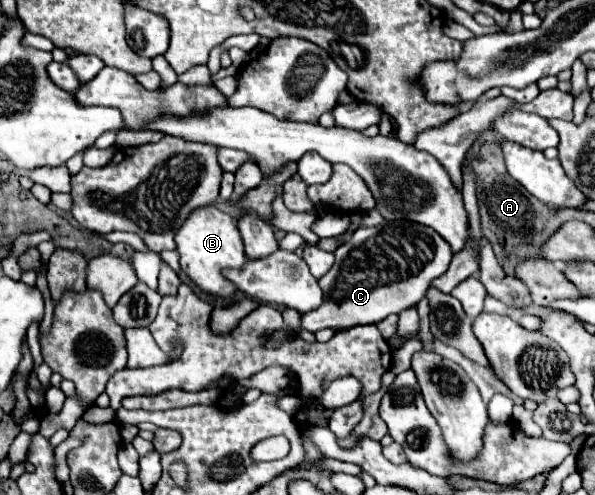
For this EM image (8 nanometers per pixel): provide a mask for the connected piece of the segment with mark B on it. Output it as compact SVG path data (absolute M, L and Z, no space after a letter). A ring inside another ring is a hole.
M204 205L194 209L194 213L190 213L190 217L186 217L186 221L182 223L182 227L176 231L176 247L180 251L180 265L182 271L206 293L214 295L214 297L230 297L236 287L232 283L228 283L222 277L222 269L226 267L242 267L242 263L246 263L246 255L244 255L244 243L240 237L240 231L236 227L236 221L220 211L216 205Z

